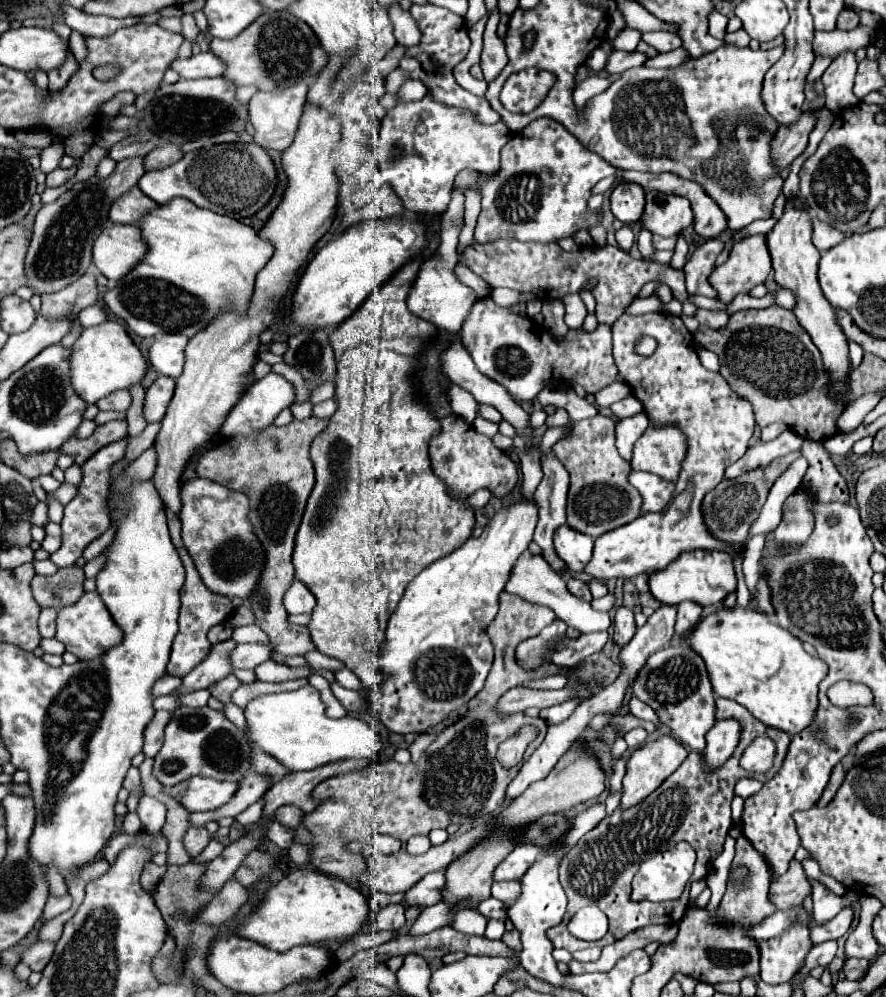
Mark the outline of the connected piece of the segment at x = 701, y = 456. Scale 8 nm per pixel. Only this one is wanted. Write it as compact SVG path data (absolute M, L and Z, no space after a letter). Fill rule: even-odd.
M622 315L612 325L612 341L616 367L620 377L632 387L632 395L642 401L654 423L678 423L688 437L690 449L682 463L682 473L668 507L660 513L646 513L632 523L598 537L592 561L586 565L586 573L596 579L630 579L662 571L684 551L718 549L730 553L730 545L716 539L704 525L700 503L704 495L724 479L724 469L738 461L748 449L748 441L756 427L752 405L744 397L734 395L720 373L712 373L702 367L694 349L692 333L676 315ZM640 335L652 335L658 341L658 347L650 357L634 353L634 343L630 343L630 339L638 339Z

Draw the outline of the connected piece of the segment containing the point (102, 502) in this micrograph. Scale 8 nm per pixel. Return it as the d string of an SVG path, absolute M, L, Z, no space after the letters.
M126 439L118 443L110 443L96 451L84 465L82 465L82 483L78 487L76 497L64 507L64 519L62 519L62 547L50 555L50 561L58 567L70 567L76 563L78 557L82 557L82 551L88 543L92 543L96 537L100 537L110 527L110 517L106 511L106 495L108 495L108 473L114 461L124 457L126 451Z

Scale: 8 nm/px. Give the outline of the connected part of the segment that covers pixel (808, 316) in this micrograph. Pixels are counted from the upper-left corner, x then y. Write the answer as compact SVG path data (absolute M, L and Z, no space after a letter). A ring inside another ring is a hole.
M786 201L784 215L776 221L774 229L766 233L766 245L772 257L772 269L774 269L774 279L780 287L792 289L796 295L796 307L792 309L800 321L800 325L810 333L814 339L814 345L820 349L822 359L826 369L830 371L832 385L830 393L836 397L842 397L846 391L846 377L850 371L850 359L848 359L848 343L846 335L840 329L834 309L824 299L824 293L820 291L818 283L818 261L820 253L812 243L812 217L806 207L796 207L792 201Z

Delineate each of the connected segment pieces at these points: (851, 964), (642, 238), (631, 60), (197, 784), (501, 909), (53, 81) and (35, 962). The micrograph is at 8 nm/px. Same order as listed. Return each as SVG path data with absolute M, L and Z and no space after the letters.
M854 957L848 959L848 961L846 961L846 967L844 967L846 979L850 979L850 981L860 981L860 979L866 975L868 965L870 965L870 961L866 961L866 959L854 959Z
M642 229L640 235L638 235L638 249L642 253L642 259L650 259L650 255L654 253L654 247L652 247L652 233L648 229Z
M614 51L608 59L608 65L606 65L606 71L610 75L618 75L618 73L624 73L626 69L632 69L632 67L640 67L648 61L650 57L646 53L640 53L640 51Z
M196 775L188 781L188 789L182 795L180 803L189 812L218 809L232 799L238 787L240 787L238 783L220 783L216 779L206 779L206 777Z
M490 897L490 899L484 899L484 901L478 905L478 911L480 911L486 919L492 919L492 917L496 917L496 913L506 913L506 907L508 907L506 903Z
M68 49L68 59L66 59L66 63L62 63L58 69L52 69L50 73L48 73L48 79L50 79L50 89L52 91L60 91L66 83L68 83L68 79L74 75L74 71L78 69L78 61L74 59L74 55L72 55L72 51Z
M36 941L26 953L24 953L24 963L32 969L32 971L42 971L48 965L48 959L52 957L56 943L54 941Z

